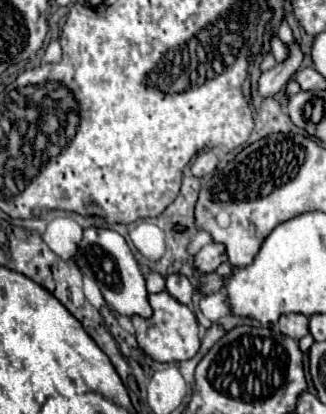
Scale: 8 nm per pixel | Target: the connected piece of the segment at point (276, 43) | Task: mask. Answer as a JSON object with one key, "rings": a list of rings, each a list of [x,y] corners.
{"rings":[[[272,31],[270,47],[272,47],[272,53],[274,53],[276,61],[284,61],[284,59],[286,59],[286,47],[284,47],[284,43],[278,39],[278,33],[276,33],[276,31]]]}

